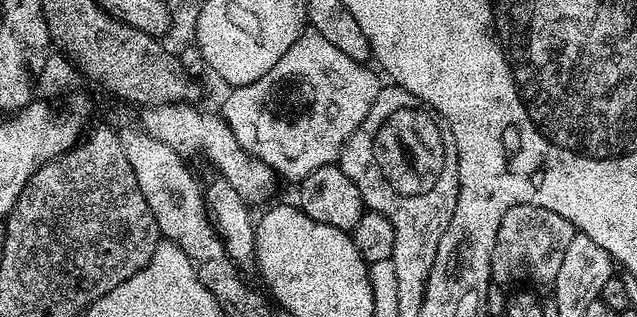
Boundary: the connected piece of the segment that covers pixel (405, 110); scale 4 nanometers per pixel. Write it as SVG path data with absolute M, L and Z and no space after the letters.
M395 86L381 87L370 114L340 151L338 167L358 186L365 209L390 218L394 226L394 271L402 282L428 279L438 242L457 219L458 150L450 126L414 94Z

